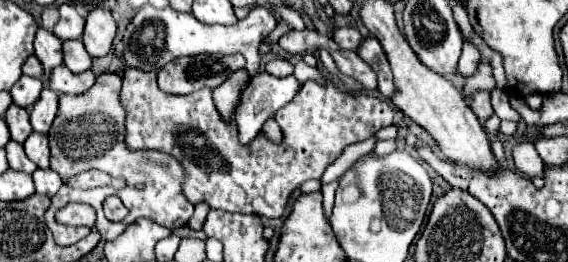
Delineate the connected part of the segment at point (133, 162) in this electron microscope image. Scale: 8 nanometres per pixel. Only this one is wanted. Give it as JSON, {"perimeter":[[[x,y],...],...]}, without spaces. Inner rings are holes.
{"perimeter":[[[105,72],[97,78],[97,82],[85,94],[79,94],[79,96],[63,94],[59,98],[59,112],[49,130],[51,170],[61,174],[63,178],[69,178],[71,174],[97,168],[97,170],[107,172],[113,178],[125,180],[125,186],[121,190],[115,190],[115,188],[75,190],[63,184],[63,188],[51,198],[51,206],[45,212],[45,224],[53,232],[53,238],[59,246],[71,246],[91,232],[89,228],[63,228],[55,220],[55,212],[69,202],[85,202],[97,208],[97,230],[103,236],[103,240],[115,240],[125,230],[127,224],[135,222],[141,216],[151,218],[165,228],[185,226],[189,218],[193,216],[195,208],[183,196],[179,188],[179,184],[183,184],[183,168],[179,168],[179,162],[161,152],[131,152],[129,148],[125,148],[123,144],[125,112],[119,102],[119,90],[121,90],[121,76]],[[111,194],[119,194],[119,198],[125,200],[123,204],[129,210],[129,216],[125,216],[125,220],[121,222],[111,222],[105,218],[105,214],[101,214],[103,202],[99,200],[105,200]]]}

